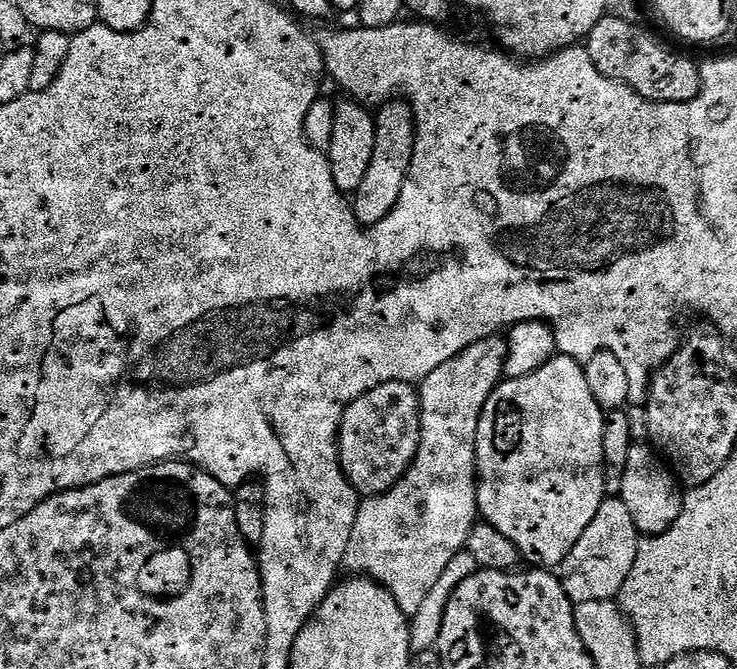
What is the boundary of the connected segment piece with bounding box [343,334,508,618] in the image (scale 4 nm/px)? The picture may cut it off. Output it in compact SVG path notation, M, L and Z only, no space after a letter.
M497 334L482 338L472 346L466 346L462 354L442 362L434 374L420 381L420 445L418 454L406 470L404 477L390 490L377 496L361 499L360 509L354 518L354 530L350 530L350 546L346 546L343 567L349 573L359 574L380 584L398 602L398 606L410 618L418 614L428 591L438 582L442 570L454 554L465 551L468 536L478 520L476 507L476 439L478 422L490 394L502 383L504 363L508 353L508 341Z

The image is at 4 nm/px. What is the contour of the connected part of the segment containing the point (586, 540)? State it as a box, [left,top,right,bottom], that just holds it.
[558,498,642,605]

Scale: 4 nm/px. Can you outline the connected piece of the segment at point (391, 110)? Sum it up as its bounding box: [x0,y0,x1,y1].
[351,98,416,226]

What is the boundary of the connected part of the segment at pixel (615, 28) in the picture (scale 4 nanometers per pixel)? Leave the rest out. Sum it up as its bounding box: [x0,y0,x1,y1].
[586,14,700,104]

